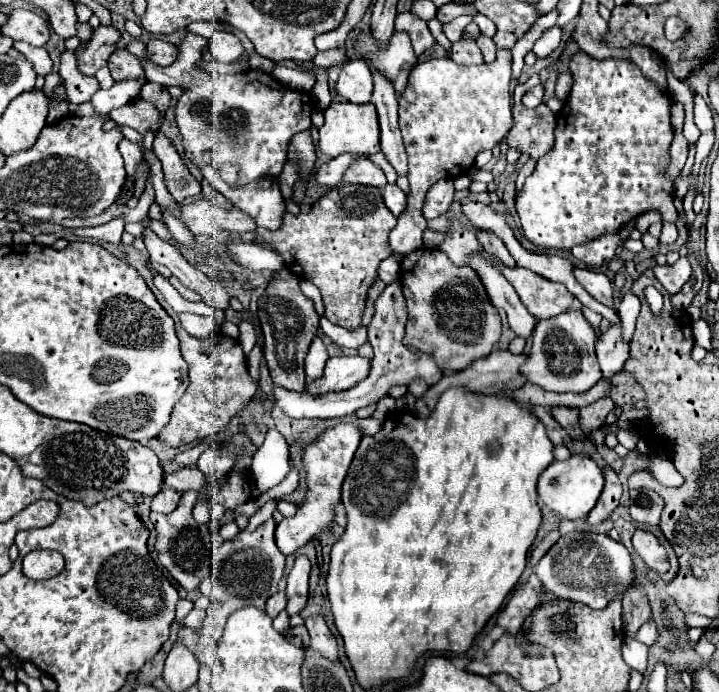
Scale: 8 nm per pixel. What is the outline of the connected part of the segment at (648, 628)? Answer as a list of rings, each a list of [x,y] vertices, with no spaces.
[[[649,621],[649,623],[645,623],[637,633],[635,633],[635,639],[639,641],[639,643],[645,643],[645,645],[655,645],[657,643],[657,625],[655,625],[655,621]]]

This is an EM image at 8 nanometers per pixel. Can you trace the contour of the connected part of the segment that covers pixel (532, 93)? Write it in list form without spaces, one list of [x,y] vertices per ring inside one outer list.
[[[535,85],[533,89],[529,89],[529,91],[523,95],[523,103],[525,103],[527,107],[537,107],[539,103],[543,103],[543,95],[545,95],[543,85]]]

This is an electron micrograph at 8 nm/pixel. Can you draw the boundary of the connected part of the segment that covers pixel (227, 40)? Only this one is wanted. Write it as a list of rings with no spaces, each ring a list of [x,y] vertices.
[[[215,31],[215,35],[211,37],[211,49],[209,51],[213,53],[213,57],[217,61],[233,63],[237,57],[241,57],[245,53],[245,47],[235,33]]]

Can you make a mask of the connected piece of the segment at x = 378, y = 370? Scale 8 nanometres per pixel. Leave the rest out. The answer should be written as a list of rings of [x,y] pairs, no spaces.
[[[395,281],[395,283],[387,285],[385,291],[375,301],[375,315],[373,315],[371,323],[367,325],[369,343],[375,351],[371,375],[367,379],[359,381],[351,389],[337,391],[337,393],[325,393],[325,395],[311,395],[307,391],[297,393],[297,391],[289,391],[283,387],[273,387],[273,403],[287,417],[293,417],[293,419],[331,419],[331,417],[353,415],[361,407],[379,403],[383,397],[389,395],[389,389],[393,385],[409,385],[411,381],[417,381],[417,379],[423,379],[427,385],[435,385],[443,377],[443,369],[435,363],[435,359],[431,355],[425,355],[419,351],[414,353],[403,345],[406,323],[407,309],[403,307],[403,291],[399,291],[399,281]]]

